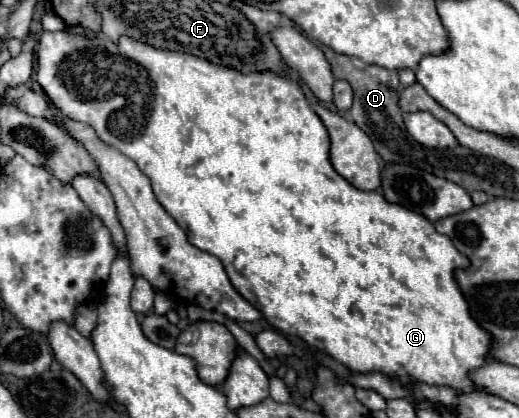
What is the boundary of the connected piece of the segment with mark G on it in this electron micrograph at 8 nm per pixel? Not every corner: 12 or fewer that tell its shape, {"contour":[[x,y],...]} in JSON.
{"contour":[[44,32],[36,80],[274,330],[468,394],[492,338],[300,84]]}

